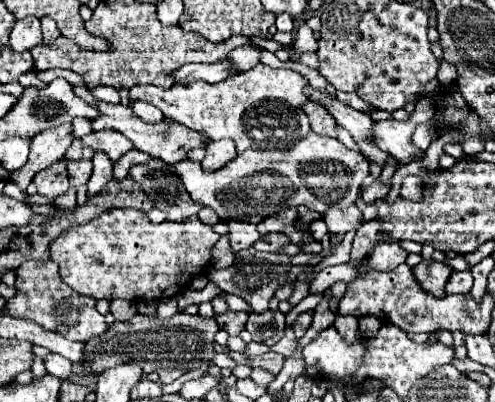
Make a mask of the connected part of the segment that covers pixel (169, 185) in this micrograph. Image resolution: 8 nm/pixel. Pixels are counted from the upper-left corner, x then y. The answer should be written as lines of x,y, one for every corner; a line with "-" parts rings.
161,159
137,165
131,169
129,177
143,185
145,193
155,201
155,207
165,211
169,221
183,221
189,215
197,215
201,205
189,199
189,193
181,187
181,179
173,179
173,175
145,175
145,171
149,171
149,167
157,167
157,163
161,163

